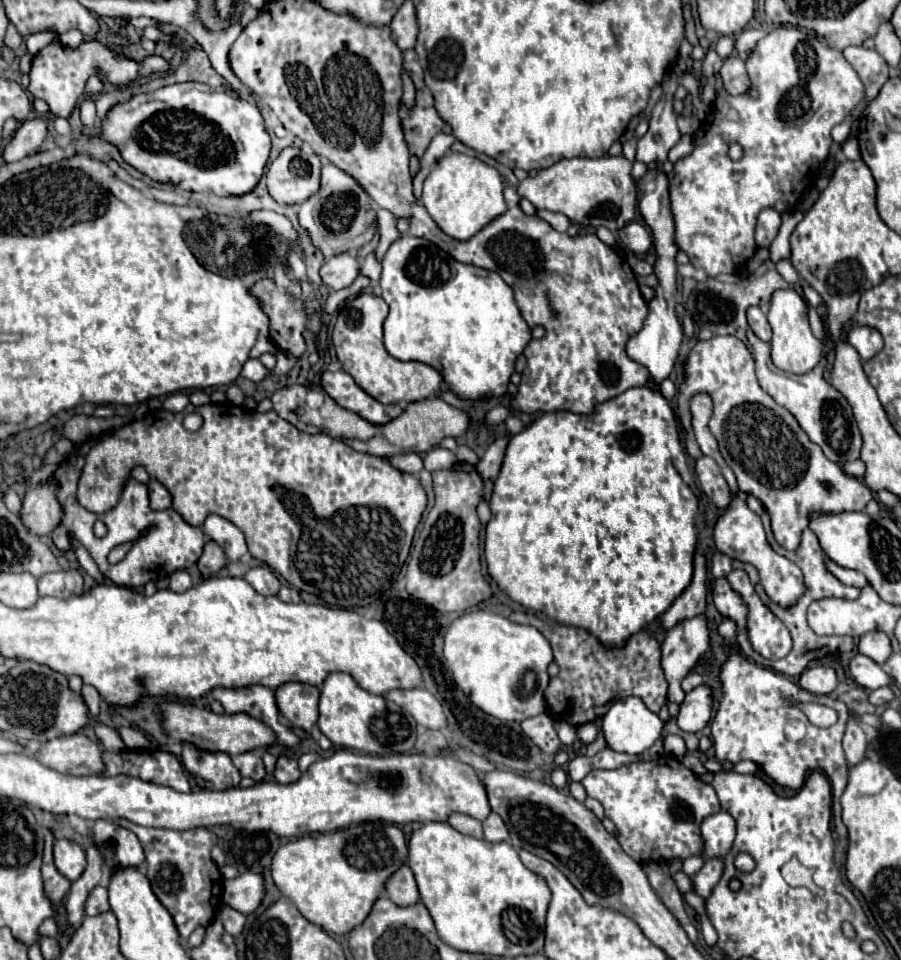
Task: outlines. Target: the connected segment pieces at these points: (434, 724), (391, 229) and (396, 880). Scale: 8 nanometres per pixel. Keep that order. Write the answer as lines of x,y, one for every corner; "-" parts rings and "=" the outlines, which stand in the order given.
423,687
419,689
395,689
385,695
393,703
401,705
407,713
413,715
413,719
427,727
427,729
445,729
447,717
443,713
443,705
=
377,209
377,223
379,223
381,241
379,241
379,247
375,249
375,257
377,257
377,261
381,261
389,249
389,245
399,237
399,233
395,229
395,217
385,209
=
403,865
399,871
395,871
391,875
391,879
387,881
387,897
401,907
415,905
421,899
413,871
407,865

